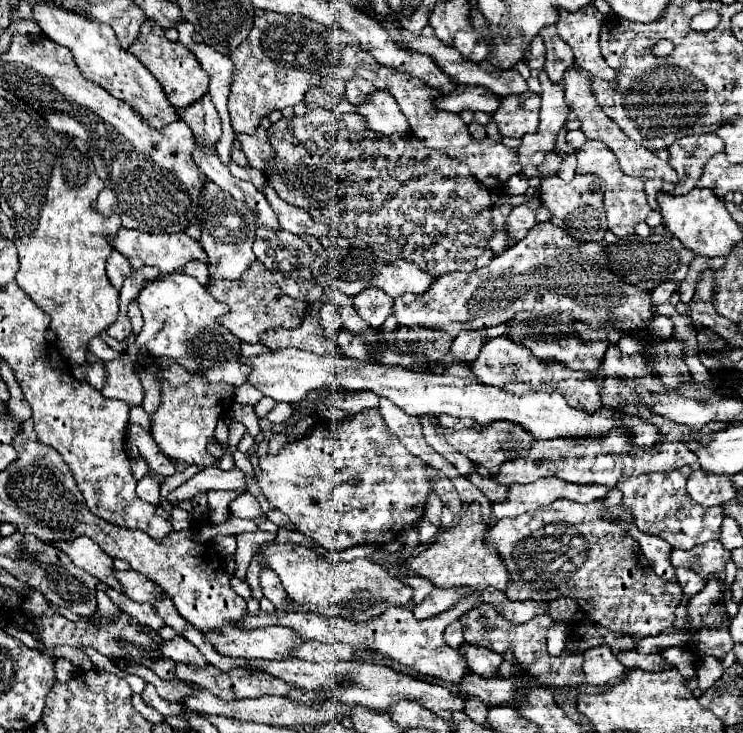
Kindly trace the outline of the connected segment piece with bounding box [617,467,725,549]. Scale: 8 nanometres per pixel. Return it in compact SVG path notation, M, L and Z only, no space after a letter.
M691 467L673 469L667 473L647 473L637 477L621 477L617 489L623 493L623 505L635 511L635 525L639 531L665 539L673 549L691 549L709 539L719 539L723 509L705 509L697 505L685 491L685 481Z

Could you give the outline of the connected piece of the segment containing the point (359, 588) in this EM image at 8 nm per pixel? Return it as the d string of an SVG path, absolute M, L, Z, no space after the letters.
M277 543L261 545L259 551L265 555L263 567L271 567L279 575L289 599L299 607L305 605L313 613L351 621L371 621L387 607L403 605L413 597L413 589L409 585L401 583L397 577L391 577L383 565L369 559L341 561L335 565L309 547Z

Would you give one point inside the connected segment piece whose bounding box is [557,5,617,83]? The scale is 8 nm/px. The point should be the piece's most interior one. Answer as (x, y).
(581, 30)

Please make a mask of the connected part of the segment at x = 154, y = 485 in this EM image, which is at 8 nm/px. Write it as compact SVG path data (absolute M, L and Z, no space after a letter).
M145 475L143 479L137 481L137 495L147 503L157 505L159 503L159 483L151 475Z

